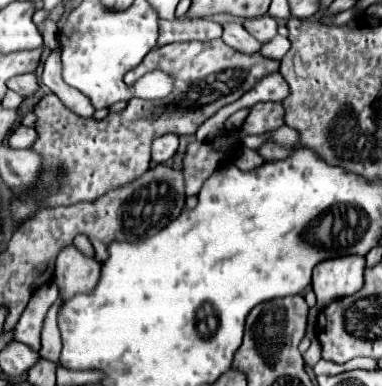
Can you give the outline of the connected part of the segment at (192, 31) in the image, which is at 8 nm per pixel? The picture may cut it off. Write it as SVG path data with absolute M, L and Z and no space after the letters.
M183 17L183 19L171 19L171 21L167 21L167 19L159 19L159 37L157 40L157 45L153 49L157 49L157 47L161 47L163 43L173 43L173 41L189 41L189 39L197 39L197 41L209 41L209 39L215 39L215 37L221 37L221 25L219 23L215 23L215 21L211 21L211 19L187 19L187 17Z

